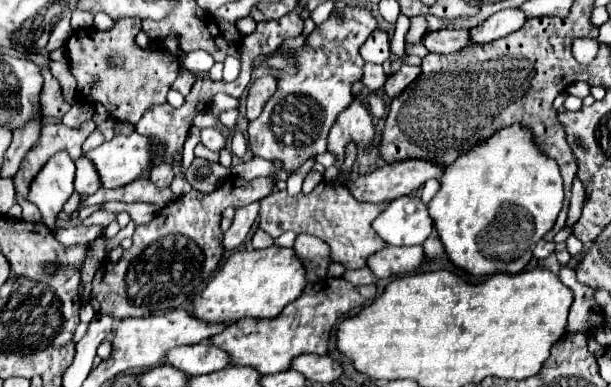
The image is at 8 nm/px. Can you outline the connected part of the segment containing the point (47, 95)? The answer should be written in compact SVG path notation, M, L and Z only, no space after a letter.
M44 68L42 70L42 76L44 76L44 88L42 88L42 94L40 94L40 104L42 104L44 116L54 118L54 120L60 120L70 110L72 104L64 100L62 90L60 90L60 84L50 74L50 70Z

